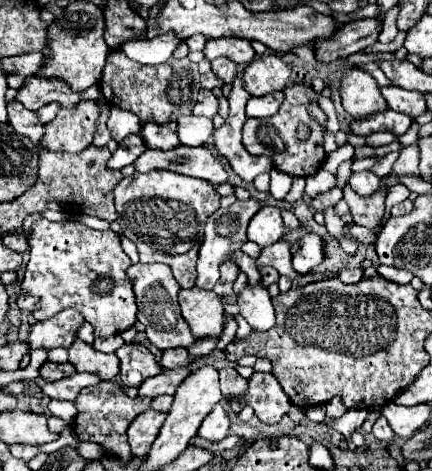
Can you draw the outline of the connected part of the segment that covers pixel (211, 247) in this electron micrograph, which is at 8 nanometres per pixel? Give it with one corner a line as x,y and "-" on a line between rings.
247,199
247,201
235,201
231,207
227,209
217,209
209,221
207,221
207,229
205,229
205,239
203,245
199,249
199,261
197,261
197,281
195,287
199,289
207,289
211,291
215,287
215,283
219,281
219,267
229,259
231,253
239,251
245,243
245,231
247,225
251,221
251,217
257,213
257,209
261,209
261,203
257,199

